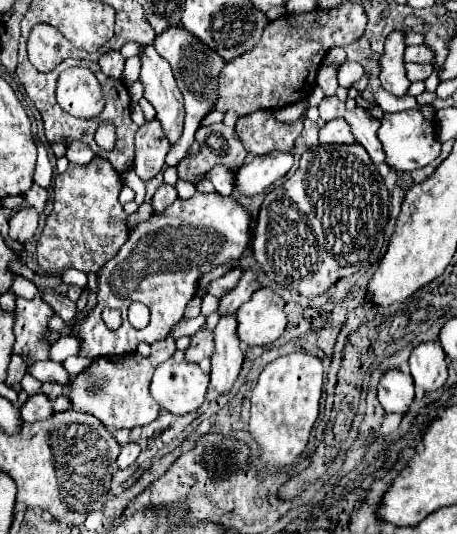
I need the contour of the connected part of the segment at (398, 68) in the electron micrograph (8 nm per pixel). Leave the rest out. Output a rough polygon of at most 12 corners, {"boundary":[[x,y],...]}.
{"boundary":[[391,31],[379,57],[383,89],[403,97],[405,33]]}

